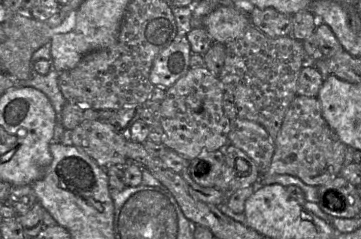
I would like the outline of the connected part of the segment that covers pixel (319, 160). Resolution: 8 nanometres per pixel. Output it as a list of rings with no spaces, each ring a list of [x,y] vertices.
[[[296,96],[291,102],[275,139],[275,152],[268,170],[261,175],[287,174],[310,186],[320,187],[340,175],[345,145],[322,116],[317,97]]]

